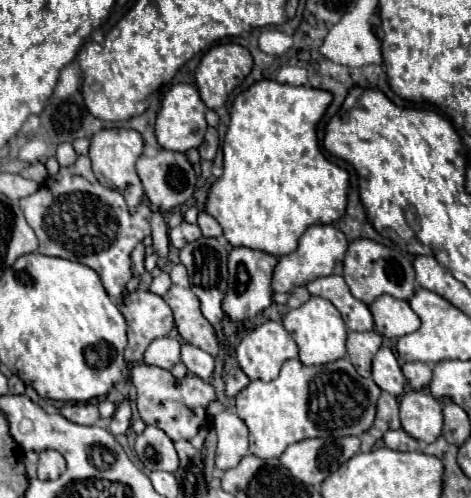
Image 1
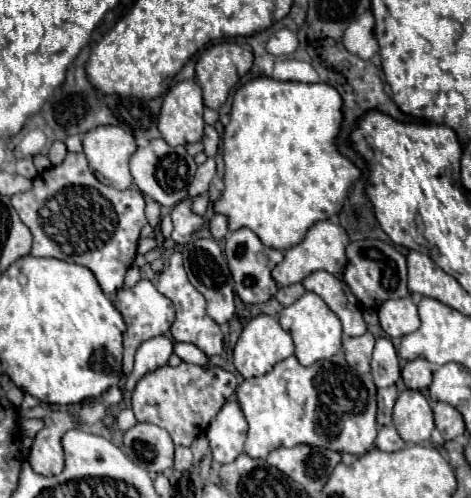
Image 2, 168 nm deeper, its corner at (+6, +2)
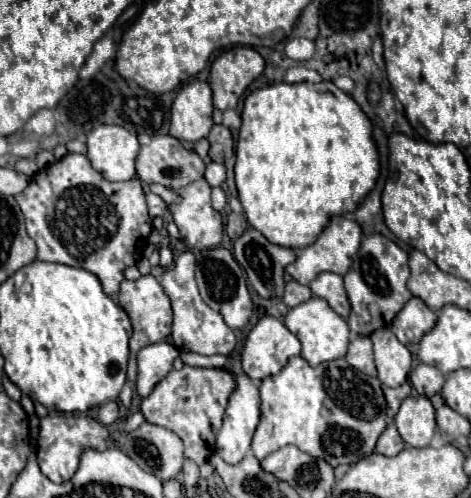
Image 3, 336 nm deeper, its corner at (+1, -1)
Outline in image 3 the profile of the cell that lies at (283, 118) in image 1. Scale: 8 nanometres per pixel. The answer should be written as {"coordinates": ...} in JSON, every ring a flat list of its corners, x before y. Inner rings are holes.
{"coordinates":[[279,82,279,84,271,84,271,86,265,86,265,88,253,90,245,98,241,118,243,118,243,124,241,124,241,130,239,130,237,150,235,150,235,154,237,154,235,182,237,182,237,190,239,190,239,200,245,208,245,216,247,216,249,226,259,230,273,244,285,246,285,248,295,248,295,250,313,244,333,216,353,212,357,208,357,204,373,190,373,186,377,182,377,176,379,176,379,154,377,154,373,136,371,136,373,134,371,120,365,116,365,112,359,108,359,104,349,94,339,90,333,82,317,82,317,84,311,84,311,82,301,82,301,84]]}

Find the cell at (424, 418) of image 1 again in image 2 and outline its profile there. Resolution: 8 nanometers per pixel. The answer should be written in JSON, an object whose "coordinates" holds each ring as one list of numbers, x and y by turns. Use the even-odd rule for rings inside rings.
{"coordinates":[[406,389,398,395,394,405,394,427,406,443,422,443,430,439,434,429,432,409,420,391]]}

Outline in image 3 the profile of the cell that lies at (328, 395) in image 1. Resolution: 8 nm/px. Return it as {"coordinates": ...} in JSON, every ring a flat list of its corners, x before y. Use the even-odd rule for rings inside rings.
{"coordinates":[[293,356,279,374,269,376,261,382,261,422,255,430,251,450,257,460,263,460,271,452,293,444,315,458,323,458,333,468,337,468,339,464,353,466,363,456,373,454,377,438,385,428,387,428,387,402,383,398,381,382,377,378,371,378,351,368,345,358,323,362,317,368,313,368,301,356]]}

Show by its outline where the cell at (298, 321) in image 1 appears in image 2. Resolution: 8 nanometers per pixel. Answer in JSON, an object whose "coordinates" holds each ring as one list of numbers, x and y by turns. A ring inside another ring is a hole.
{"coordinates":[[306,291,294,305,284,307,278,317,282,329,286,329,294,341,296,357,302,365,312,365,320,359,328,359,336,355,342,347,342,323,338,321,336,313,330,313,330,307,316,295]]}

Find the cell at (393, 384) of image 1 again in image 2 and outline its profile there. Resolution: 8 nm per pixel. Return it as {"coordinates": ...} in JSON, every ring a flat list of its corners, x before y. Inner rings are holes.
{"coordinates":[[388,337,376,339,372,353,372,379,376,387,390,387,400,379,400,361]]}

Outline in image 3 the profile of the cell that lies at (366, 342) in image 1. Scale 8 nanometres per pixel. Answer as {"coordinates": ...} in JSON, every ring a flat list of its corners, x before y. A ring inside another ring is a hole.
{"coordinates":[[357,336,351,340,349,344,349,352,347,352,347,362,361,370,367,376,377,376,377,368,373,362,373,344,369,340,369,336]]}

